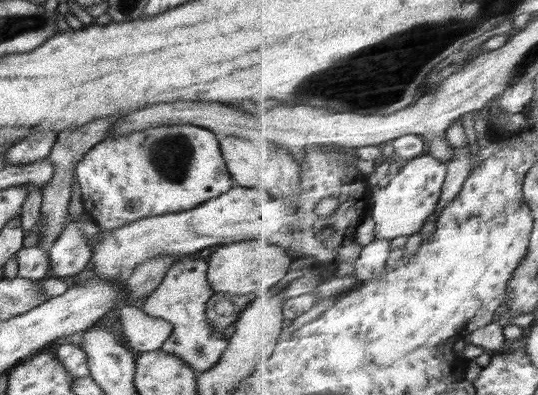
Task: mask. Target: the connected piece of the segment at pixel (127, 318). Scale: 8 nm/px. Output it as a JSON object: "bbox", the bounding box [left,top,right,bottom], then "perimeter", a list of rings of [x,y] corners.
{"bbox":[111,301,170,354],"perimeter":[[[119,301],[111,309],[118,314],[125,345],[136,354],[160,349],[170,336],[169,321],[149,317],[141,308]]]}

